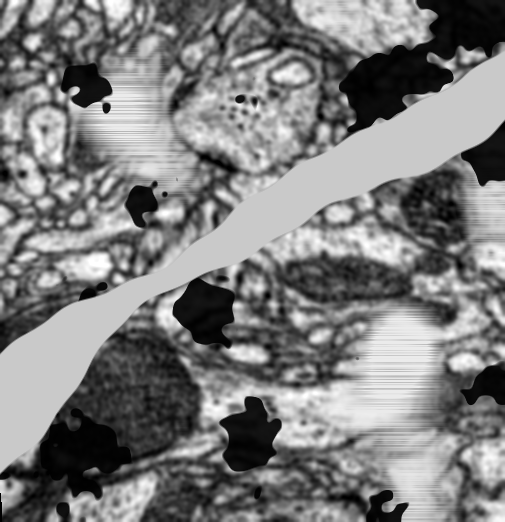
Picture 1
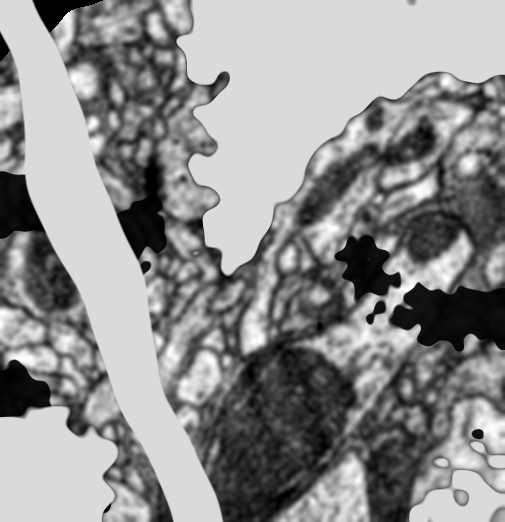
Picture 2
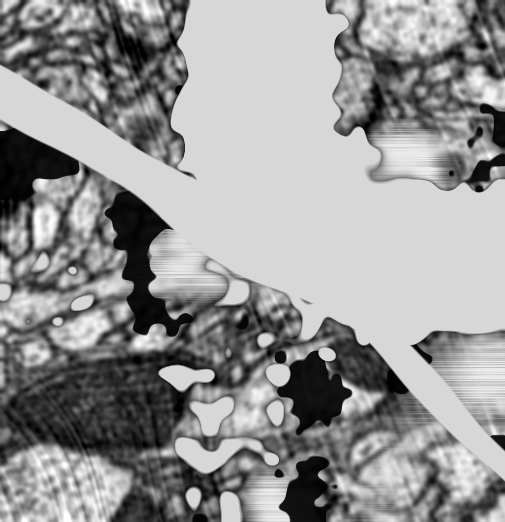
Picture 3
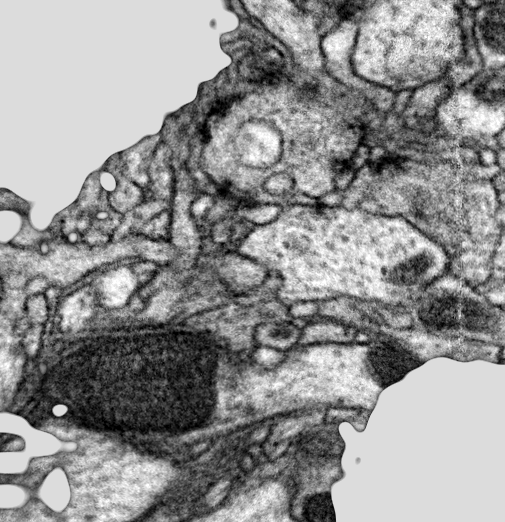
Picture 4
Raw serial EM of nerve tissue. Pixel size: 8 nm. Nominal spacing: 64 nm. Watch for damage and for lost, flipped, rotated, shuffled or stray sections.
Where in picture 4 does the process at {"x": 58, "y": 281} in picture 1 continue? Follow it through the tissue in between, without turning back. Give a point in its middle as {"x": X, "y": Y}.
{"x": 77, "y": 310}

